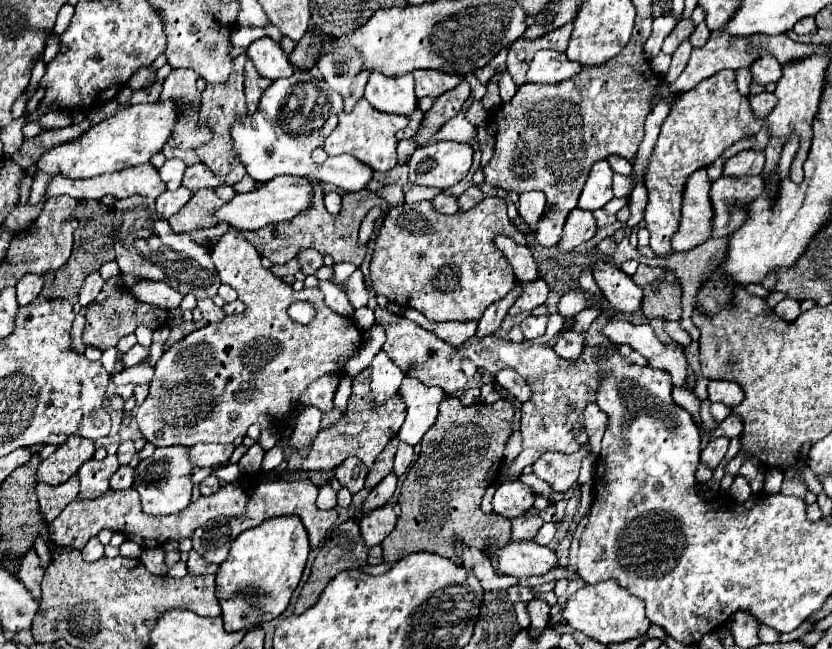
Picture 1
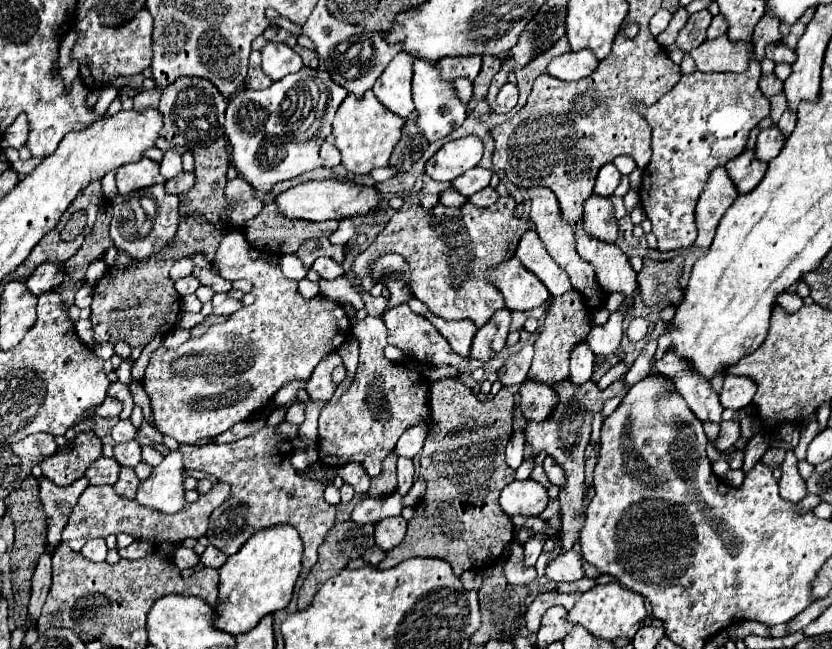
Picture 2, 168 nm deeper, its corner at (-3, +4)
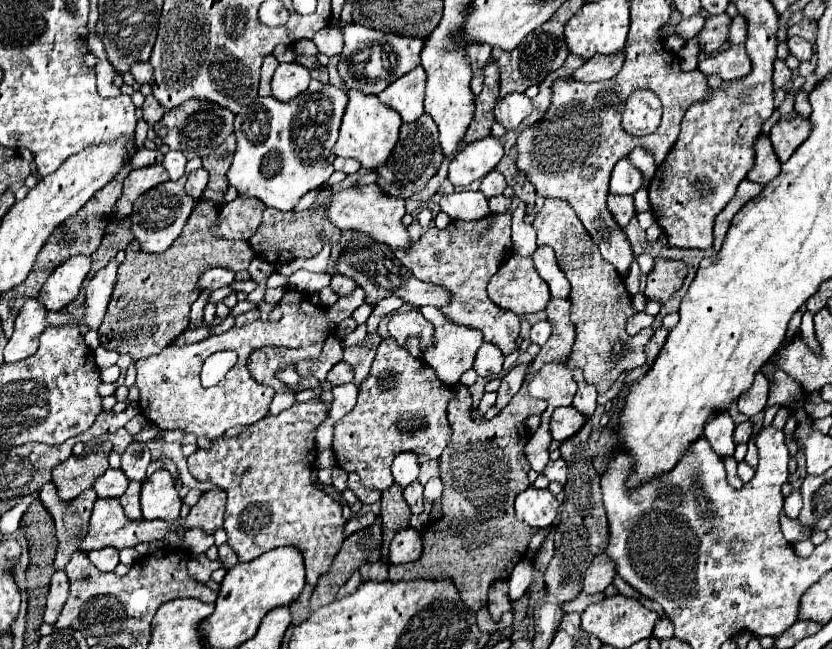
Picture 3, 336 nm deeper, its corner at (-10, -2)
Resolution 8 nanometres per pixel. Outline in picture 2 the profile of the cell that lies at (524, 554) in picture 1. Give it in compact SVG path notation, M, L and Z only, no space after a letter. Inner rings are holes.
M565 551L565 553L559 553L555 559L551 559L547 563L547 569L545 569L545 575L547 579L551 581L577 581L583 577L583 569L581 569L581 559L575 551Z

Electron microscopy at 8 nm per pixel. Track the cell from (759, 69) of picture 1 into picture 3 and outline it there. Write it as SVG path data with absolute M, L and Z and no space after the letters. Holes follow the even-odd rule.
M790 37L788 45L790 45L790 53L796 55L800 61L808 61L812 57L812 53L814 53L812 43L802 39L802 37Z

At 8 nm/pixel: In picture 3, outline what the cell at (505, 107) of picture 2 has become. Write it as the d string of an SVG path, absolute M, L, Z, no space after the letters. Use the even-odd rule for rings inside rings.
M508 93L504 99L498 101L494 109L496 121L508 131L516 129L530 113L532 113L532 101L524 93Z

